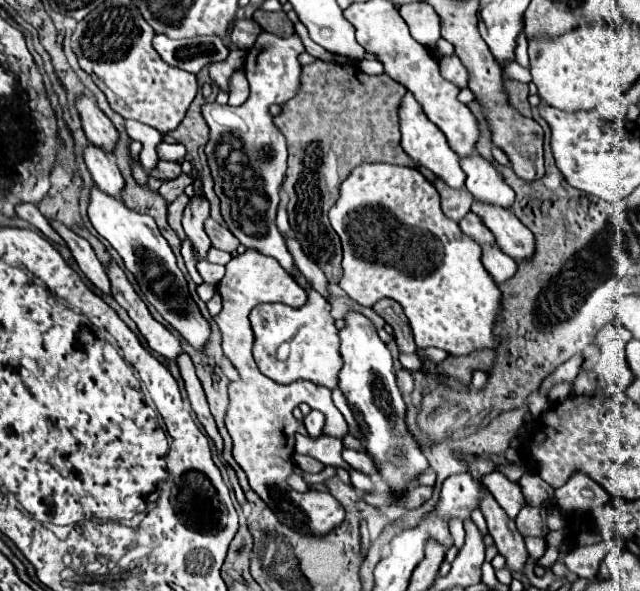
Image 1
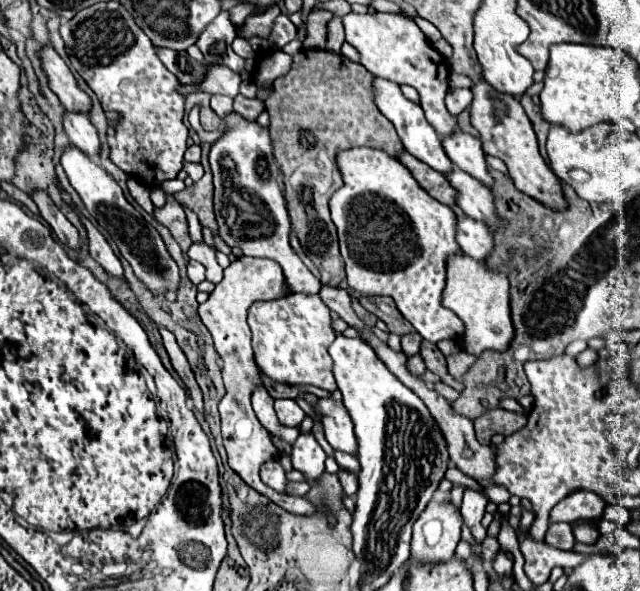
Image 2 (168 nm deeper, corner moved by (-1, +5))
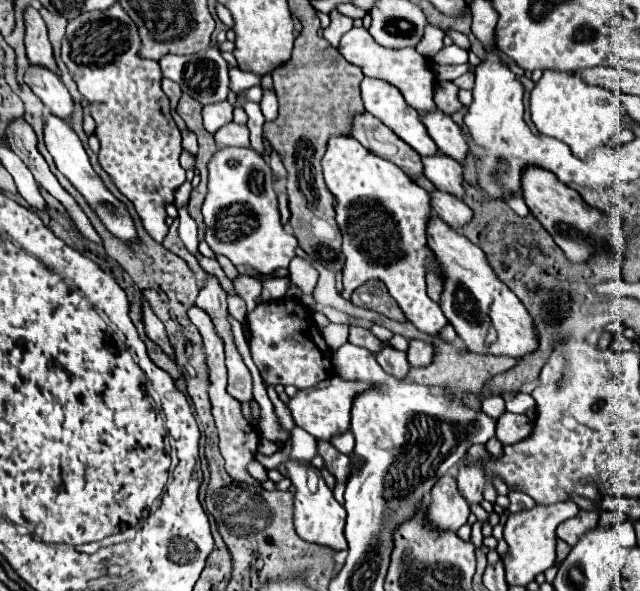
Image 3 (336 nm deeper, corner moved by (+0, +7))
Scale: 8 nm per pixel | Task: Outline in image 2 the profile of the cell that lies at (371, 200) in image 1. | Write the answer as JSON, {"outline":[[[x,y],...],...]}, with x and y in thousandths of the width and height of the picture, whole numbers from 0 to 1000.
{"outline":[[[547,250],[528,261],[528,281],[534,288],[534,318],[528,318],[516,338],[519,372],[528,386],[531,426],[541,447],[544,484],[566,501],[613,501],[628,535],[653,558],[663,575],[722,575],[722,541],[691,518],[691,494],[697,484],[697,443],[706,433],[722,430],[713,409],[716,369],[706,352],[678,338],[641,294],[625,271],[606,264],[588,250]]]}

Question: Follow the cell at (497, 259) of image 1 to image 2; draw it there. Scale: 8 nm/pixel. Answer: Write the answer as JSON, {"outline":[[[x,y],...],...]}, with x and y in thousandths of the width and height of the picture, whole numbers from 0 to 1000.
{"outline":[[[716,369],[716,399],[719,420],[747,443],[759,443],[759,437],[772,426],[772,403],[759,379],[738,369]]]}

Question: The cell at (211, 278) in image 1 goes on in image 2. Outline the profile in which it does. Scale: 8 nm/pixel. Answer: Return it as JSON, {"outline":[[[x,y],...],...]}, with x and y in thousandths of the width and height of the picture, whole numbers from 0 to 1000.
{"outline":[[[294,443],[294,470],[303,481],[313,481],[319,474],[319,464],[322,464],[322,453],[313,443]]]}

